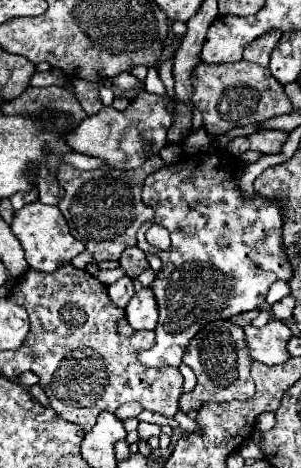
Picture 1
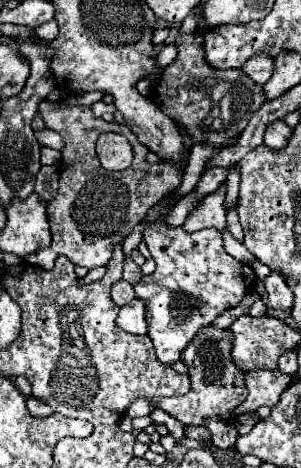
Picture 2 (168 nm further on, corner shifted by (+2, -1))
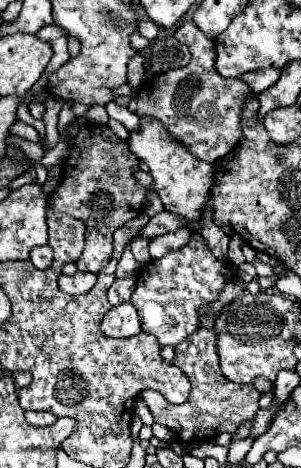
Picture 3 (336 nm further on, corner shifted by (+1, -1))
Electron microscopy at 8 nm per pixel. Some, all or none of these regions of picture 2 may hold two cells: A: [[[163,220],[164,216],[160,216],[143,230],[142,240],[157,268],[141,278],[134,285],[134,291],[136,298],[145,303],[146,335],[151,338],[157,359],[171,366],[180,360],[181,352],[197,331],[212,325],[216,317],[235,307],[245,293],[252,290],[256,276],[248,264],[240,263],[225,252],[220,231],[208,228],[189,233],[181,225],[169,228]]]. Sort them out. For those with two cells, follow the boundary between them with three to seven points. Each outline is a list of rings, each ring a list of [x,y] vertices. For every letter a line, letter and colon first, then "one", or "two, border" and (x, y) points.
A: one

